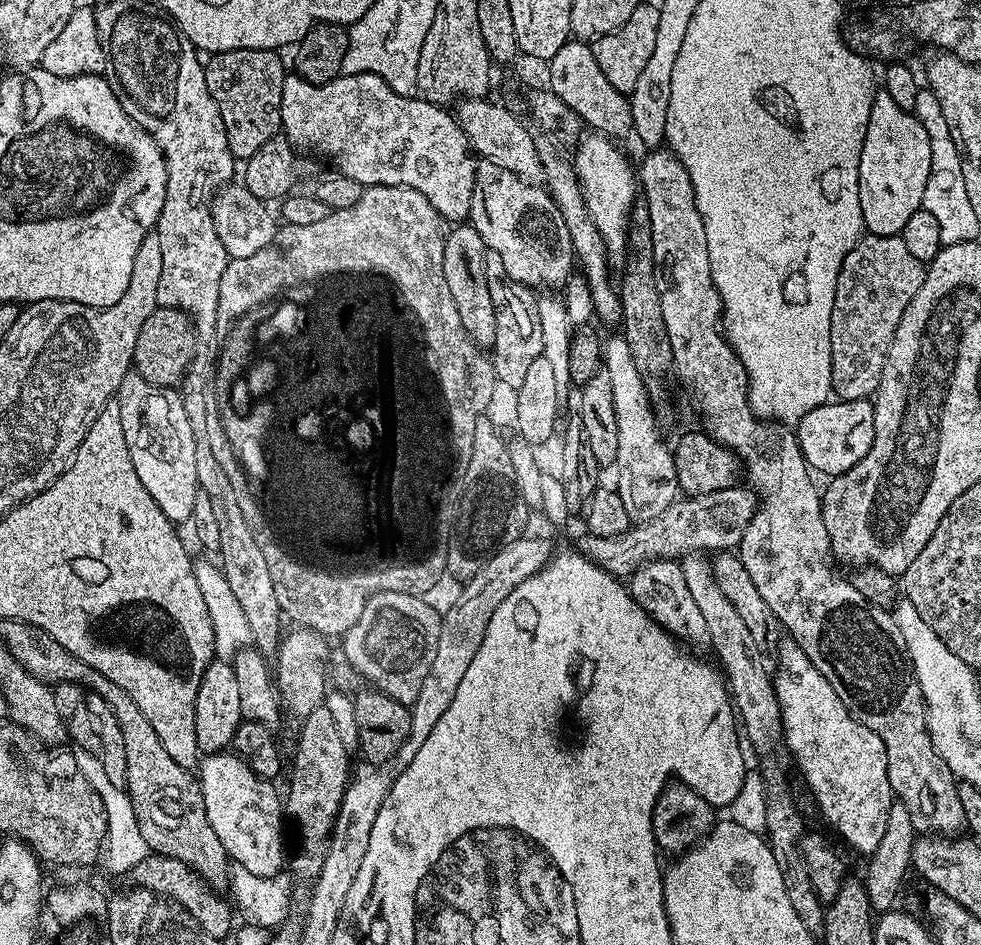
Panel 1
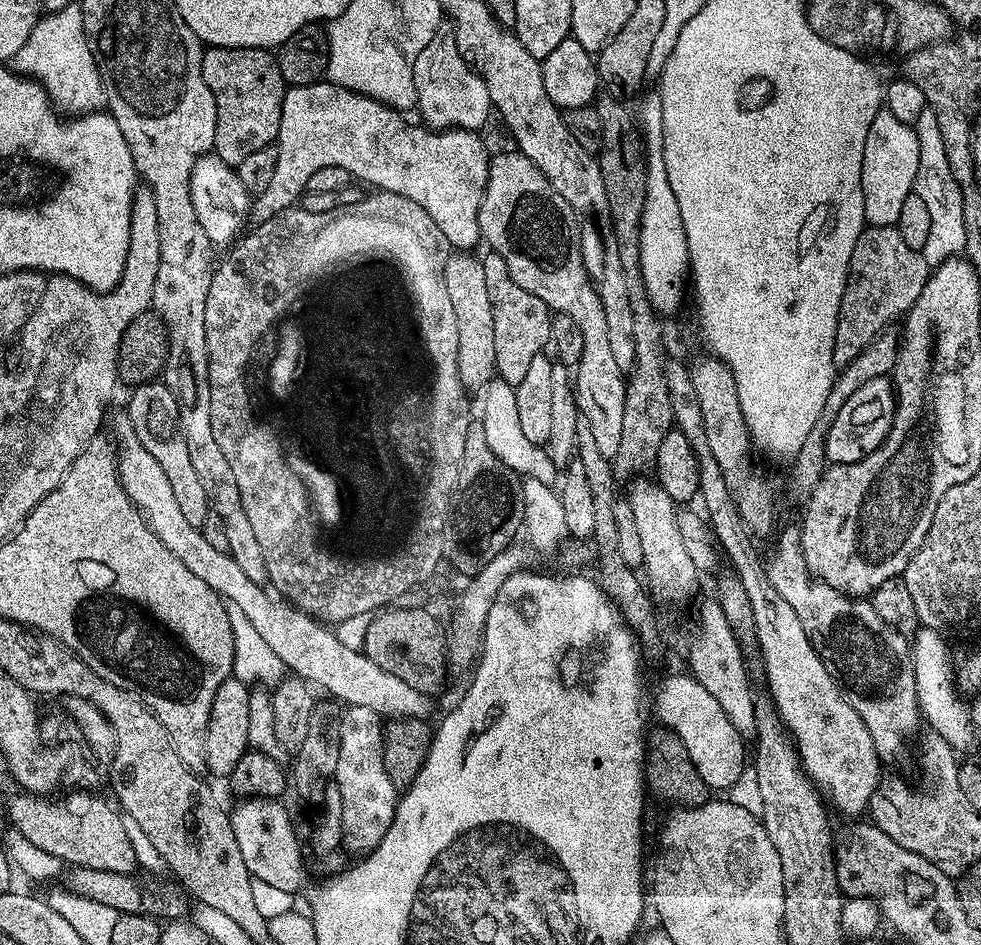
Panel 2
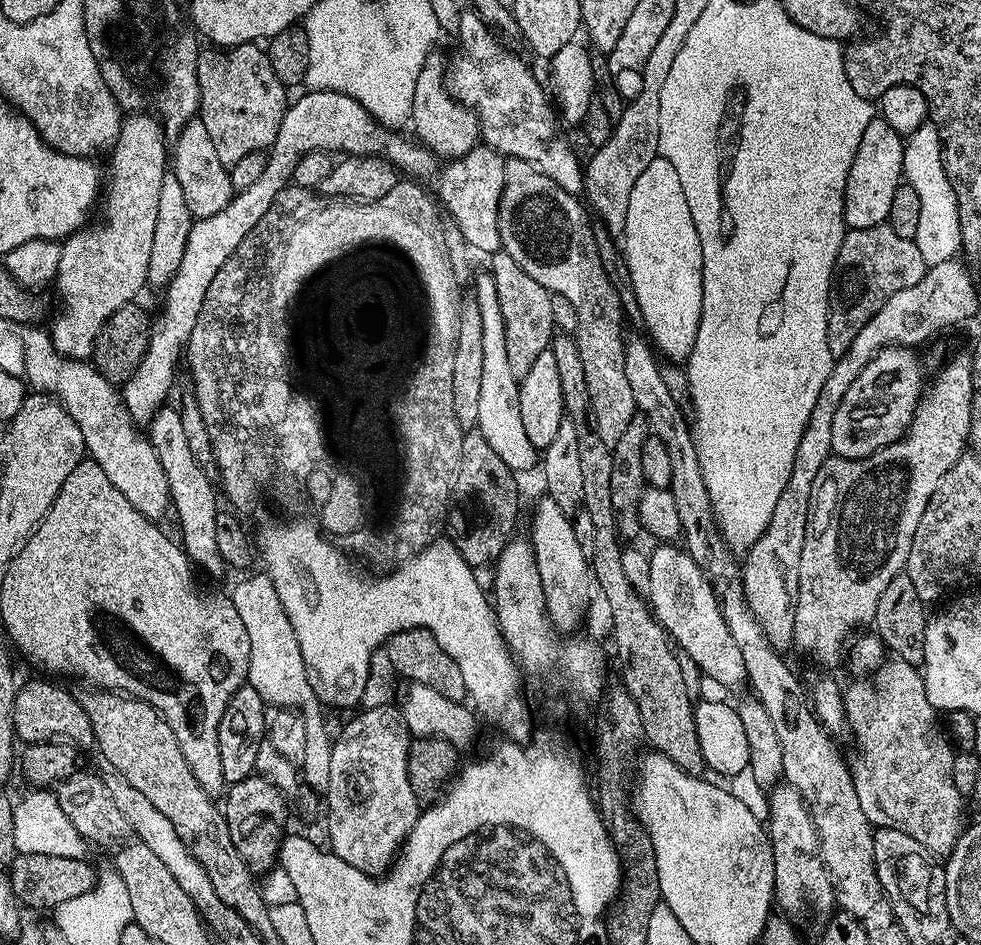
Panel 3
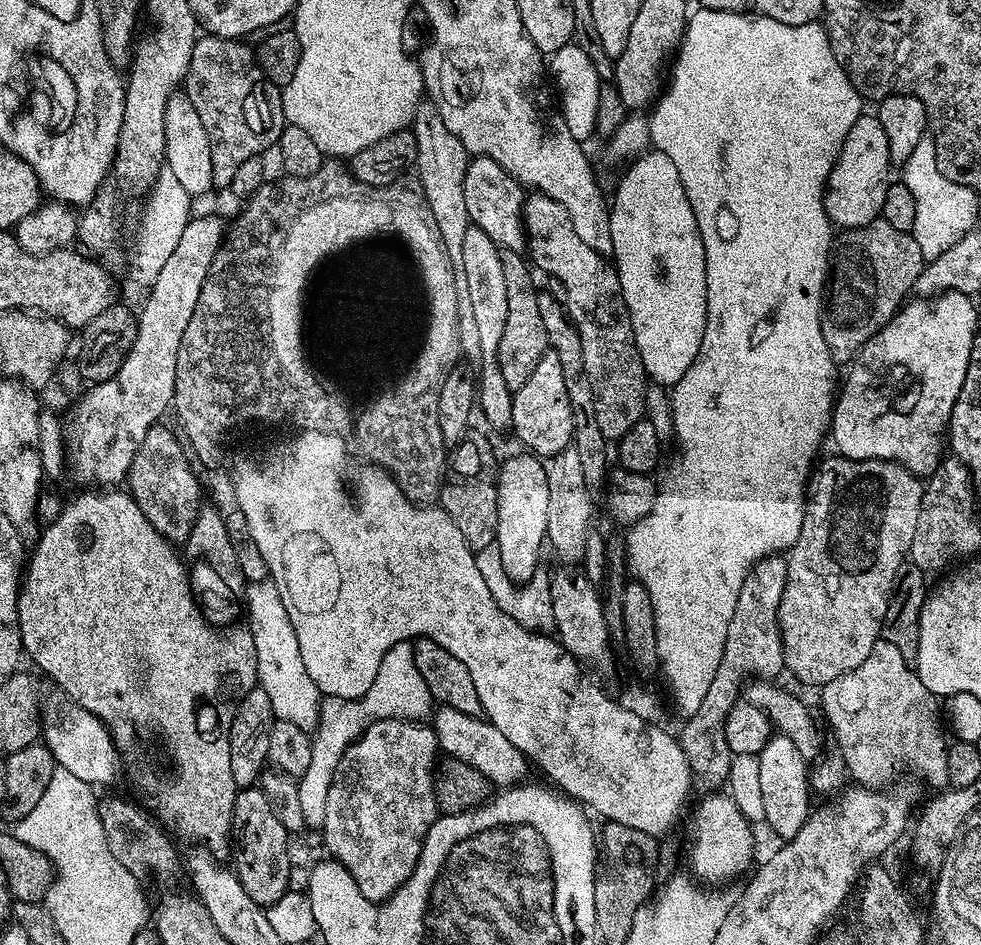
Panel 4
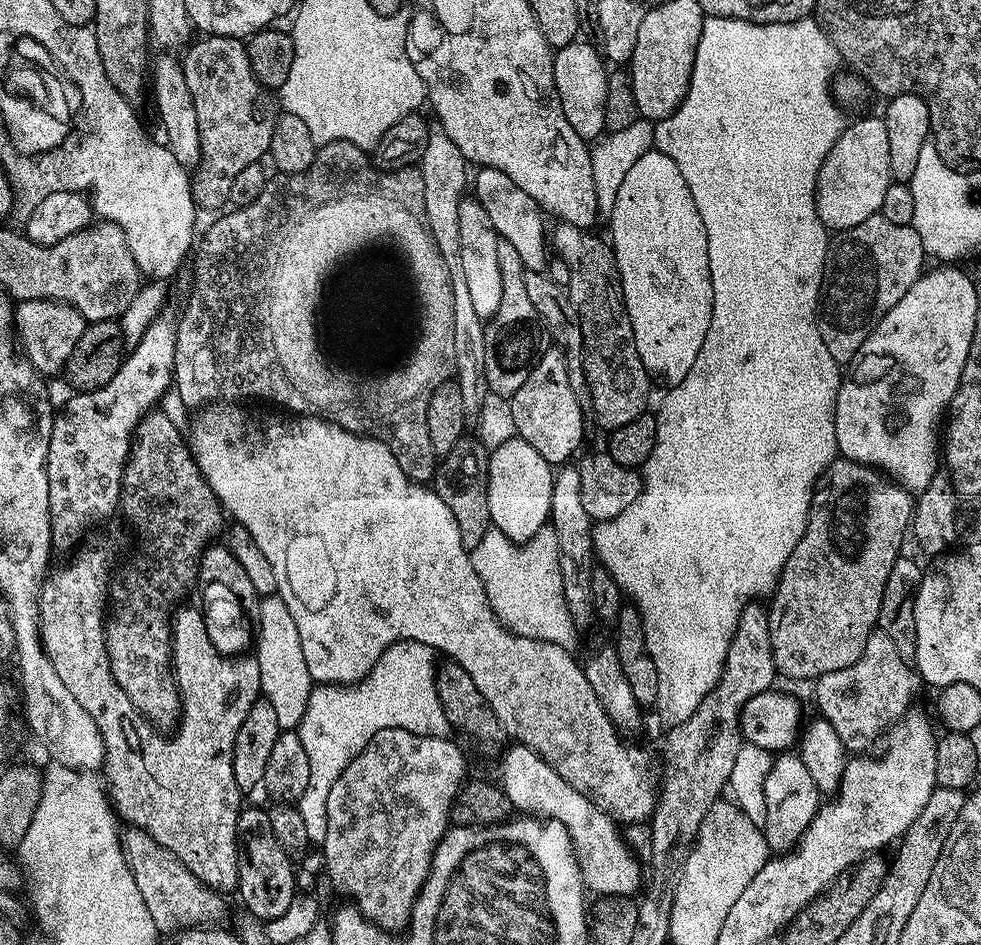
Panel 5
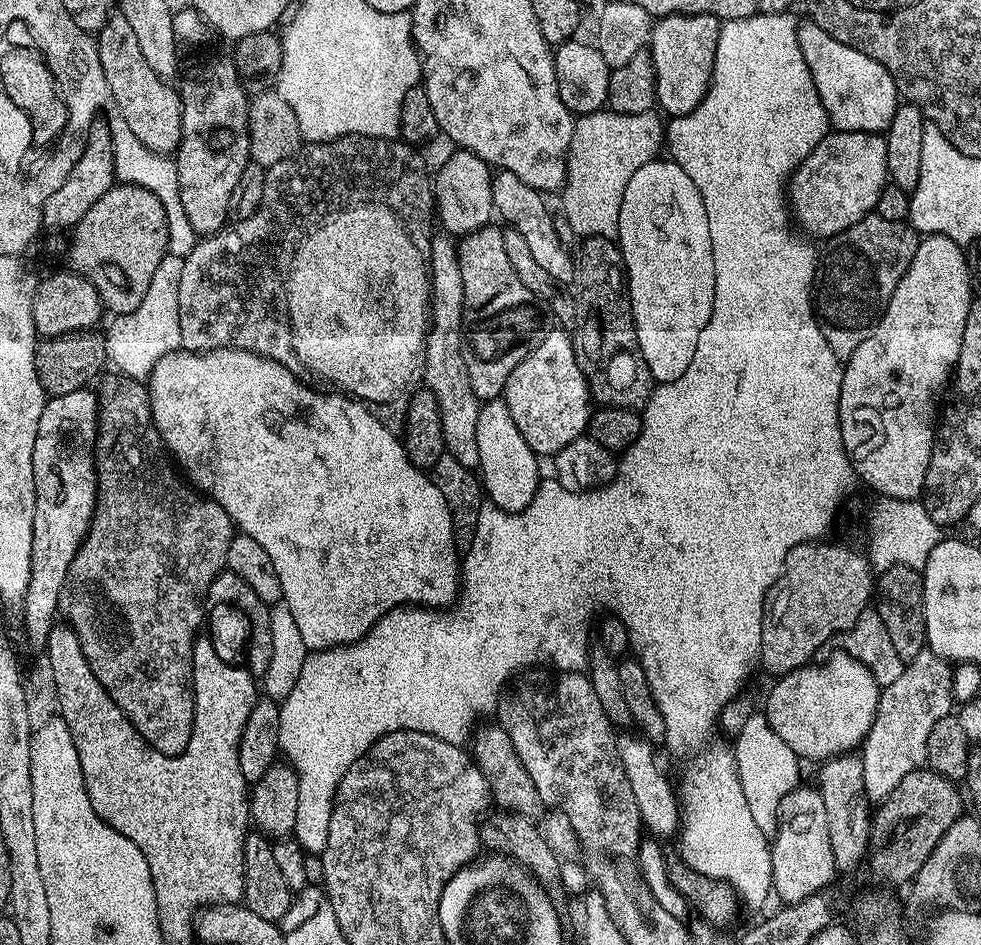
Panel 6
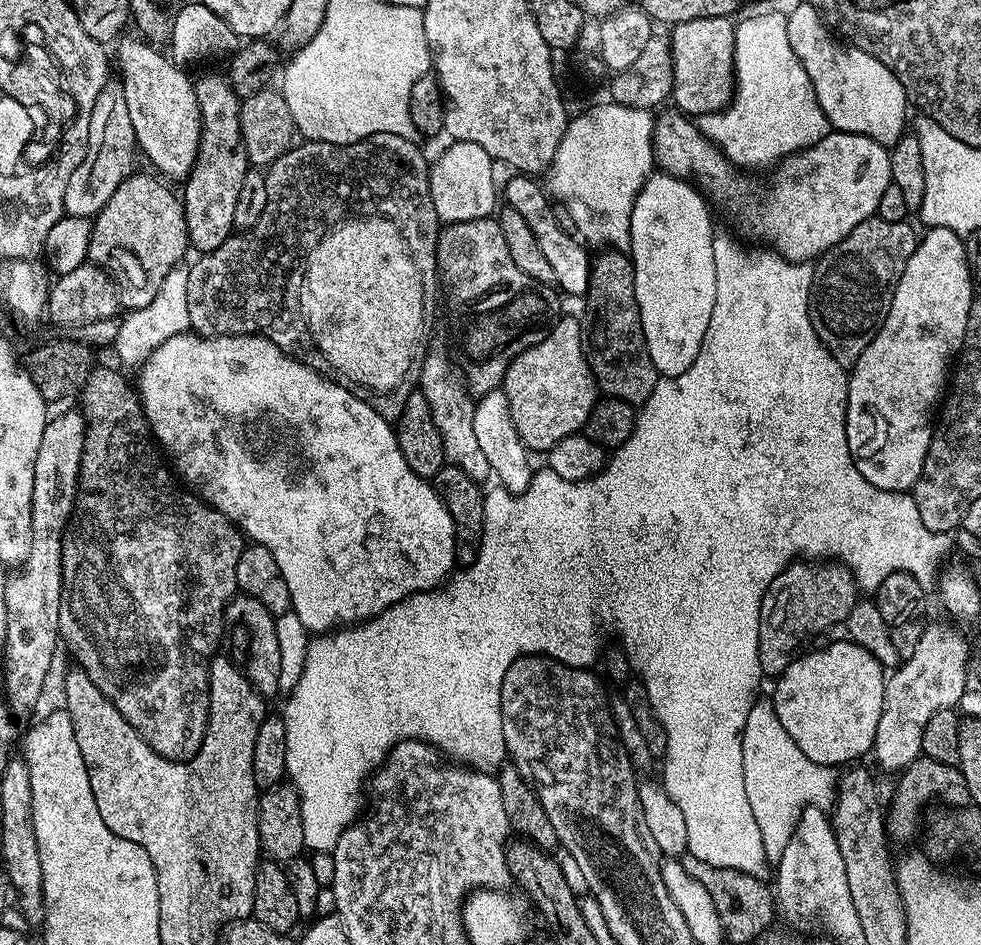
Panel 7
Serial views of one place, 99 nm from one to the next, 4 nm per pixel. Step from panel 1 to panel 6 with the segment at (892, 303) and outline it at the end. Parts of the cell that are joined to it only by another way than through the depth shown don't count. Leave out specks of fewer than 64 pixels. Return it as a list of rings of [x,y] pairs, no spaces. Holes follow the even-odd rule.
[[[875,214],[863,216],[857,224],[850,226],[846,231],[835,237],[832,249],[823,253],[822,263],[818,268],[818,283],[814,288],[814,311],[816,321],[820,324],[822,334],[828,345],[834,350],[834,354],[841,362],[862,346],[862,342],[872,333],[872,327],[880,321],[880,315],[890,302],[898,282],[908,273],[910,262],[914,262],[914,254],[918,250],[921,237],[911,223],[899,220],[890,222]]]

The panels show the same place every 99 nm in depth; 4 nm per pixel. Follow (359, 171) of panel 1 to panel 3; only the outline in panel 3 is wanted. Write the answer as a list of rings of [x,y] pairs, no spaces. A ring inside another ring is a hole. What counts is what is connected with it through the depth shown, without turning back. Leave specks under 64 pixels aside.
[[[308,90],[303,94],[305,96],[298,97],[293,104],[291,101],[285,107],[282,126],[278,126],[278,134],[267,153],[266,170],[262,170],[254,186],[236,192],[228,205],[218,210],[218,214],[193,219],[190,238],[186,238],[186,254],[182,254],[182,262],[163,293],[164,317],[153,323],[148,352],[138,370],[122,385],[124,404],[137,425],[147,425],[159,408],[165,407],[167,400],[164,399],[171,394],[172,383],[176,380],[176,363],[179,360],[181,363],[182,349],[194,330],[194,322],[198,322],[198,314],[202,310],[206,290],[210,282],[214,282],[214,274],[218,274],[218,270],[226,266],[226,258],[242,246],[242,238],[246,238],[246,234],[262,222],[278,194],[293,179],[293,172],[303,156],[311,152],[380,156],[383,160],[389,160],[397,173],[404,175],[405,172],[408,178],[426,175],[428,167],[434,163],[432,153],[423,144],[411,139],[408,141],[400,136],[404,134],[380,124],[354,98],[341,92]],[[487,146],[470,149],[464,156],[449,160],[440,172],[440,200],[443,211],[452,215],[451,223],[466,238],[469,249],[480,252],[501,251],[498,210],[504,189],[505,157]]]

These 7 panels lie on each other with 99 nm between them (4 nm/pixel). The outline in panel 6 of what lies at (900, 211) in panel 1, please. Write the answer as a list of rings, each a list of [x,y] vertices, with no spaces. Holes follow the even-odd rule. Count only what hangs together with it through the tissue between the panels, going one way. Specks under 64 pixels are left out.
[[[829,131],[821,140],[816,141],[816,148],[806,157],[797,169],[794,182],[794,214],[800,218],[812,232],[820,236],[835,238],[841,232],[854,226],[863,216],[871,216],[876,211],[876,203],[885,184],[889,183],[886,166],[887,142],[883,135],[875,132]]]

